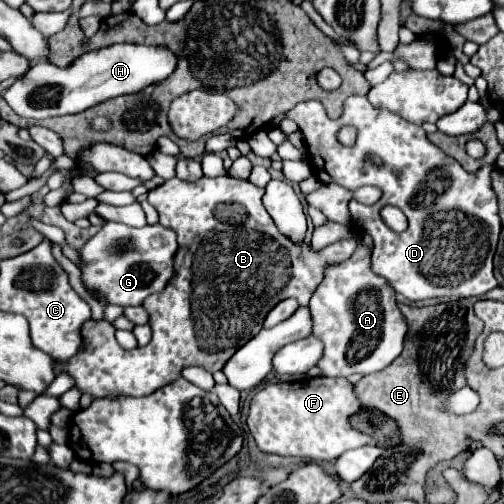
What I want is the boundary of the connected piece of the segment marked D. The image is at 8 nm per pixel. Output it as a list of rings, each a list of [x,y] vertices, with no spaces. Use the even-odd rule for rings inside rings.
[[[350,96],[344,104],[344,114],[338,120],[330,120],[326,108],[318,100],[296,104],[292,110],[284,114],[284,118],[294,120],[300,132],[304,134],[306,144],[310,144],[310,148],[306,148],[310,154],[308,158],[312,164],[312,172],[320,182],[324,180],[324,176],[328,176],[328,182],[340,184],[348,190],[356,190],[360,186],[372,184],[384,192],[374,206],[364,206],[352,200],[348,208],[350,208],[354,232],[368,234],[374,240],[374,250],[372,250],[374,274],[384,276],[398,294],[402,294],[412,302],[418,302],[418,300],[428,300],[438,296],[458,296],[458,298],[484,296],[486,292],[498,286],[492,272],[494,270],[492,260],[500,236],[500,218],[498,218],[496,194],[492,192],[492,184],[490,184],[492,166],[482,166],[474,174],[466,172],[454,158],[450,158],[438,146],[428,142],[422,126],[404,120],[396,112],[388,112],[386,108],[372,106],[366,96]],[[342,126],[354,126],[358,130],[352,148],[338,142],[338,130]],[[368,154],[378,156],[380,162],[378,164],[370,162],[366,158]],[[388,204],[400,208],[408,218],[408,228],[400,234],[390,230],[380,216],[380,210]]]

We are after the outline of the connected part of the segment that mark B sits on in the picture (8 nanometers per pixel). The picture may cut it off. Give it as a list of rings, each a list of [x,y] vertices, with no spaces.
[[[202,176],[196,182],[170,178],[162,186],[150,190],[148,202],[152,202],[152,206],[158,210],[160,222],[168,228],[174,228],[174,232],[178,234],[174,276],[162,292],[150,294],[142,304],[150,314],[150,344],[134,350],[124,350],[118,346],[114,332],[106,330],[106,320],[88,320],[82,328],[82,338],[84,342],[88,342],[88,348],[84,352],[78,352],[72,360],[56,364],[58,370],[68,372],[76,380],[76,386],[82,392],[92,394],[94,398],[112,394],[146,396],[146,392],[154,392],[156,388],[162,388],[164,384],[176,380],[180,376],[180,370],[186,366],[202,366],[210,372],[222,370],[228,358],[262,330],[262,320],[280,300],[296,298],[300,306],[308,306],[316,286],[320,284],[324,266],[328,262],[348,260],[356,250],[358,240],[338,240],[320,252],[314,252],[306,244],[296,246],[292,244],[292,240],[278,232],[276,224],[270,220],[270,214],[262,206],[262,196],[264,188],[258,188],[248,180],[236,180],[230,176]]]

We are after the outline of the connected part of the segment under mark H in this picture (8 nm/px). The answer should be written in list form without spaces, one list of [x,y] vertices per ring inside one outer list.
[[[114,44],[112,48],[100,48],[86,52],[68,68],[58,68],[48,62],[40,62],[34,70],[28,70],[28,76],[18,78],[4,94],[4,100],[10,108],[24,118],[44,120],[52,116],[66,116],[84,112],[90,106],[96,106],[108,98],[140,92],[156,80],[172,74],[176,58],[164,48],[148,48],[136,44]]]

